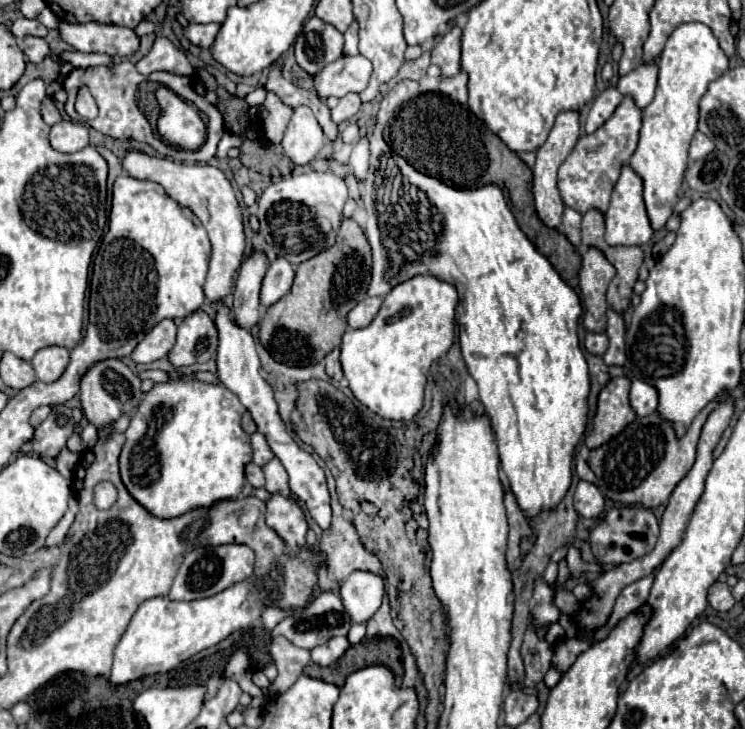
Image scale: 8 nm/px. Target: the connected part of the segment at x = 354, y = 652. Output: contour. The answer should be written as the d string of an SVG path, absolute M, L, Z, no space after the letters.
M373 637L363 639L359 645L353 645L345 651L345 655L333 663L331 667L319 667L315 663L305 667L305 673L313 679L321 679L341 687L345 677L353 671L359 671L369 665L383 665L389 667L399 681L403 677L403 661L401 661L401 647L393 637Z

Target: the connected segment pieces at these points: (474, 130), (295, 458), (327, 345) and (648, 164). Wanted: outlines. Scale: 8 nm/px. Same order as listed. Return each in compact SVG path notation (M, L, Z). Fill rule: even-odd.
M425 93L411 101L407 101L391 121L391 149L401 155L409 165L413 165L417 171L437 177L443 183L457 187L457 189L473 189L473 187L485 187L485 185L499 185L509 203L511 211L521 227L521 231L529 237L529 241L537 247L539 253L543 253L549 263L557 269L563 281L571 283L579 269L581 269L581 255L575 251L575 247L567 241L565 235L561 235L557 229L547 229L539 217L535 215L533 207L533 193L531 193L531 169L511 151L507 149L499 137L491 135L475 115L453 105L447 97ZM459 129L463 131L463 139L459 143Z
M209 303L213 307L215 315L215 325L219 331L219 349L217 349L217 377L221 385L225 385L229 391L233 391L243 407L251 413L253 421L257 423L259 433L265 435L269 449L275 453L275 457L281 459L283 467L287 469L289 475L289 489L305 501L305 507L311 515L311 519L321 527L327 529L331 523L331 507L329 507L329 491L327 491L327 481L323 469L317 465L311 453L303 451L295 439L287 433L287 427L279 415L279 405L273 395L273 387L265 381L261 363L255 351L255 341L247 329L235 327L235 321L231 319L231 311L223 303Z
M343 219L335 247L315 255L295 269L291 291L271 305L259 325L259 341L269 355L289 367L307 367L319 363L331 349L341 345L347 329L347 313L359 303L371 281L371 247L363 229L353 219ZM339 313L339 327L337 327Z
M683 23L667 39L657 65L659 81L655 99L643 109L639 145L629 159L629 167L643 181L643 201L653 231L661 231L665 227L667 219L673 215L675 203L679 201L683 175L689 163L689 143L697 131L699 99L705 95L707 85L727 71L729 61L707 25Z

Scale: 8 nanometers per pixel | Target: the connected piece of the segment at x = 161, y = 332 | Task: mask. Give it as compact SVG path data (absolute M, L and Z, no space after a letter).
M165 319L163 323L159 323L159 327L153 327L143 337L143 341L133 349L131 353L133 363L153 363L165 357L175 345L175 333L177 333L177 327L175 327L175 321L171 319Z

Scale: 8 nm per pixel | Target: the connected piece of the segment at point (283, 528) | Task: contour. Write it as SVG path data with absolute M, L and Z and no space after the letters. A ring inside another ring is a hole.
M271 495L267 499L267 525L275 529L283 541L289 545L291 555L295 555L305 545L305 533L309 529L303 509L289 497Z

